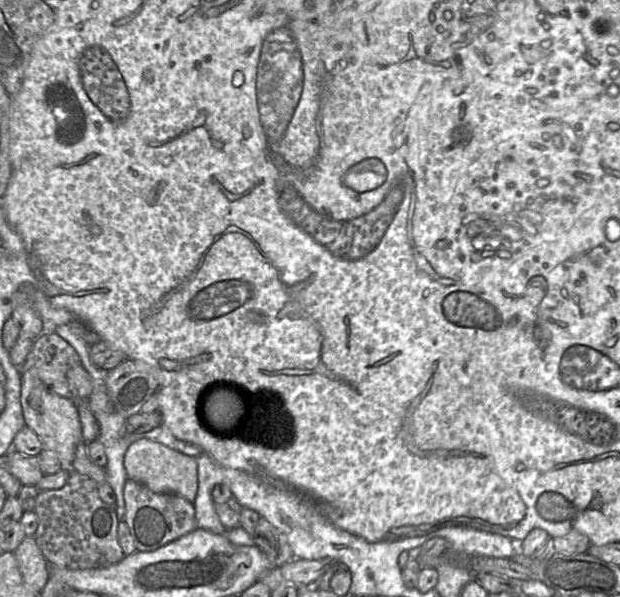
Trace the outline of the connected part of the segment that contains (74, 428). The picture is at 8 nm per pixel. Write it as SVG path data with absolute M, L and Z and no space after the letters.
M21 371L21 406L25 426L38 435L43 450L56 452L63 463L63 469L72 468L76 447L84 441L75 400L60 397L49 391L37 374Z

